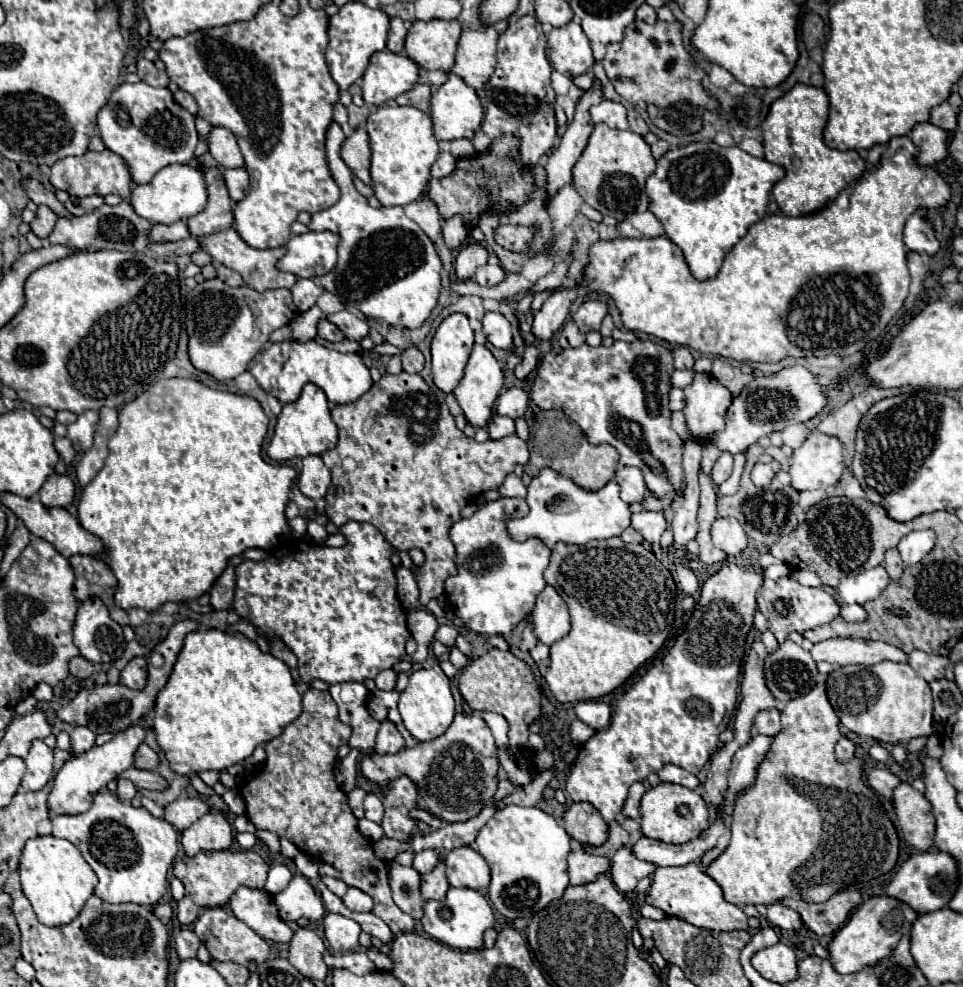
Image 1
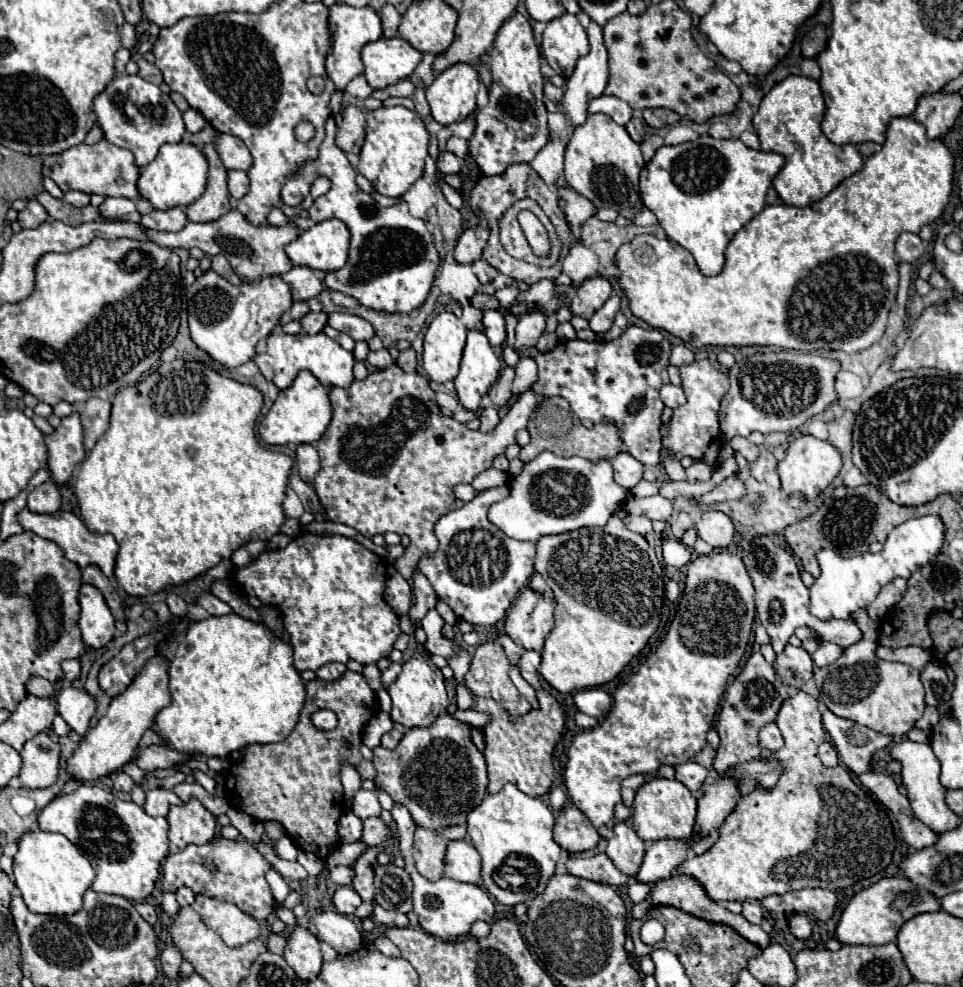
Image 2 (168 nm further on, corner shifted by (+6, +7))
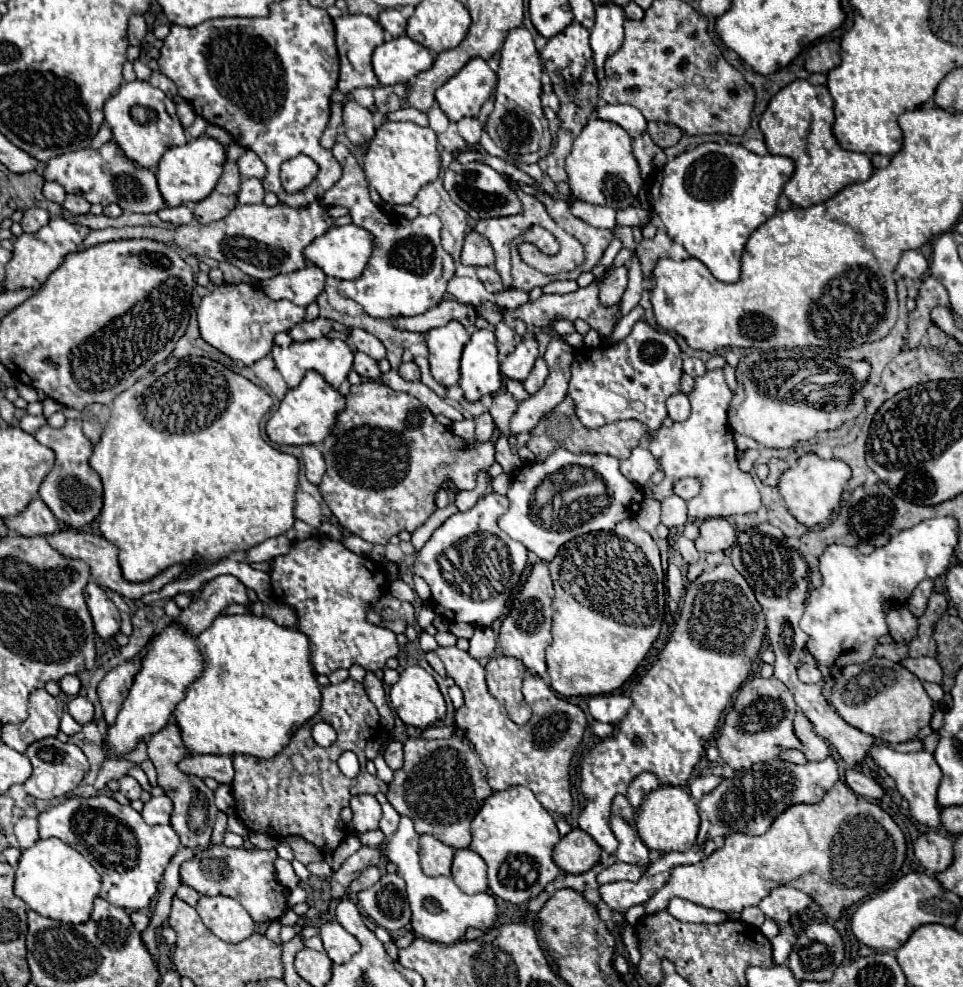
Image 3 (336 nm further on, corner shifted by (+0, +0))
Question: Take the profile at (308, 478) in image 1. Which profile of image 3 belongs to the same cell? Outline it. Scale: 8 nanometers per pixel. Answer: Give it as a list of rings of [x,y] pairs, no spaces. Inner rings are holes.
[[[301,446],[303,462],[305,462],[305,474],[311,484],[319,484],[325,474],[325,460],[317,446]]]

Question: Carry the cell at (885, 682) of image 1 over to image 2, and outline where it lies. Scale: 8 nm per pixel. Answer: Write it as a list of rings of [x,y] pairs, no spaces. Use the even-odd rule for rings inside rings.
[[[863,615],[857,619],[857,625],[863,629],[863,639],[847,647],[835,663],[815,671],[813,679],[819,689],[819,701],[837,717],[851,719],[883,735],[903,737],[915,727],[915,721],[921,719],[925,709],[925,691],[919,681],[919,671],[911,665],[883,661],[875,655],[879,623]]]

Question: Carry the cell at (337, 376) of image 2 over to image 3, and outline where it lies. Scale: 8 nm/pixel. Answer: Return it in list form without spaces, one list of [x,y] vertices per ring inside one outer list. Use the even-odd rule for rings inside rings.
[[[319,338],[319,340],[309,340],[309,342],[293,342],[287,348],[273,346],[273,360],[275,360],[275,368],[281,372],[285,384],[289,388],[299,386],[299,382],[303,380],[307,370],[319,372],[325,378],[325,382],[329,382],[333,388],[339,388],[341,382],[353,370],[353,352],[351,352],[351,348],[343,340],[329,340],[329,338]]]

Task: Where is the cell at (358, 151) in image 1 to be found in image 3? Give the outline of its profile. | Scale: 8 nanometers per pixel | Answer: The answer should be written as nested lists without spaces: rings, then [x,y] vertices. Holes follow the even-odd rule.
[[[355,100],[343,104],[343,126],[353,146],[365,146],[375,136],[373,114],[367,108],[359,106]]]

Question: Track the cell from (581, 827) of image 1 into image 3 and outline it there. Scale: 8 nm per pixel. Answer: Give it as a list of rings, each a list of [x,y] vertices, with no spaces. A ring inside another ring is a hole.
[[[573,828],[553,848],[555,864],[567,874],[583,874],[601,858],[601,848],[581,828]]]

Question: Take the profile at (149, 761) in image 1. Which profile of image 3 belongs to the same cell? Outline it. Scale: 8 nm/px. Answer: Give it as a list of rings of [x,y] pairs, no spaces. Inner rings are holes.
[[[185,756],[179,764],[179,770],[197,778],[215,778],[221,784],[231,784],[233,780],[233,760],[229,756]]]

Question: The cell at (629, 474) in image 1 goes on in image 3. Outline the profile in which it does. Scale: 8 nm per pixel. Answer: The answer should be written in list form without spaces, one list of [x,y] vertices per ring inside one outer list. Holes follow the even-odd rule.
[[[637,446],[627,460],[621,460],[621,472],[625,474],[625,478],[629,478],[629,482],[633,482],[639,488],[649,482],[657,468],[659,468],[657,460],[643,446]]]

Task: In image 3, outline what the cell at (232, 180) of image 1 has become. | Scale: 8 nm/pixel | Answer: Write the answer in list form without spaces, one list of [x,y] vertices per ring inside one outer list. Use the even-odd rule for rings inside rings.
[[[243,178],[239,186],[239,204],[261,204],[265,190],[261,180],[257,178]]]

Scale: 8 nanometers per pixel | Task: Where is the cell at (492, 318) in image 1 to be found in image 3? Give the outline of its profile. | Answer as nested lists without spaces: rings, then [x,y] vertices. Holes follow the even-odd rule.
[[[501,320],[497,326],[495,326],[495,336],[497,336],[497,348],[499,348],[499,360],[503,360],[509,352],[513,352],[515,348],[515,332],[513,328]]]

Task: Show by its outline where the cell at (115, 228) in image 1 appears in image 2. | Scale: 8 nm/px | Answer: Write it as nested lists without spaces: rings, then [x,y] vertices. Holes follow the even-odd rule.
[[[105,197],[99,211],[103,217],[111,217],[111,219],[119,217],[123,221],[133,221],[133,223],[139,223],[139,219],[141,219],[135,203],[131,199],[123,199],[123,197]]]

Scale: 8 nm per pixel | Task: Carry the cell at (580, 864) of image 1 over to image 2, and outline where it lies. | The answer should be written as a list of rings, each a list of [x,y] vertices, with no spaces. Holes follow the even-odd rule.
[[[599,853],[591,859],[581,859],[581,857],[571,855],[567,859],[567,871],[575,877],[583,877],[589,881],[615,885],[615,887],[629,883],[629,877],[621,873],[605,853]]]

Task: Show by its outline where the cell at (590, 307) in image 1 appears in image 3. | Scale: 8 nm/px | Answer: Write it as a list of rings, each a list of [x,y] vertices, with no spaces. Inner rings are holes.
[[[613,268],[601,282],[599,302],[601,306],[615,306],[627,288],[627,268]]]

